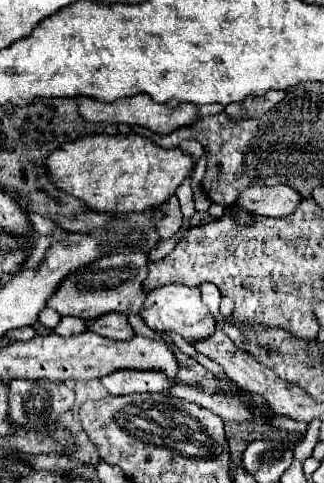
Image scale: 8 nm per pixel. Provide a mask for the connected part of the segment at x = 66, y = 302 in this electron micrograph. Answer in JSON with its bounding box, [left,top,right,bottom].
[47,251,215,393]

